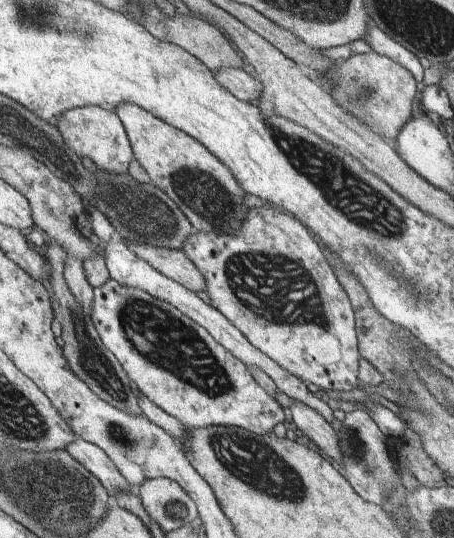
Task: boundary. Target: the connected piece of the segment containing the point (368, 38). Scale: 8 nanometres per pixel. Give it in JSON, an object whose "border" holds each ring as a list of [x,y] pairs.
{"border":[[[374,24],[369,26],[364,40],[369,43],[373,52],[389,57],[395,63],[399,63],[401,67],[407,68],[416,77],[416,80],[423,82],[424,73],[420,60],[409,49],[405,49],[397,41],[393,41]]]}

